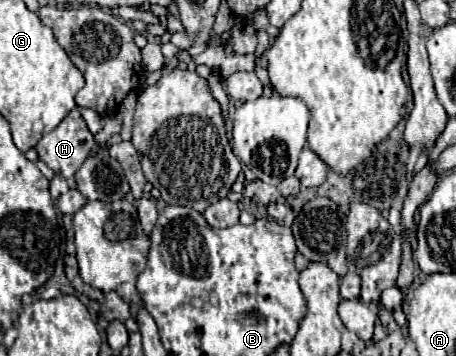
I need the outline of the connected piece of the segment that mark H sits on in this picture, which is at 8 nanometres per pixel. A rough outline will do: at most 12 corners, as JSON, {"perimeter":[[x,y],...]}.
{"perimeter":[[74,110],[36,150],[56,174],[70,178],[94,146]]}

